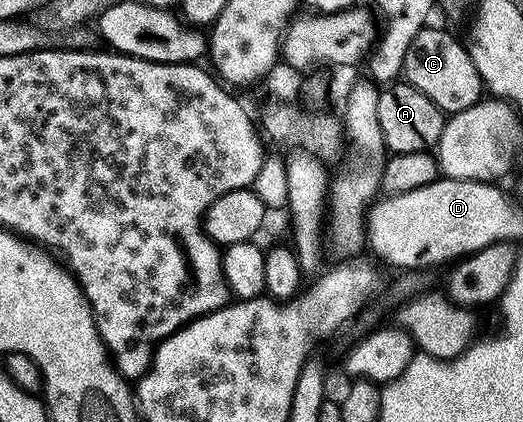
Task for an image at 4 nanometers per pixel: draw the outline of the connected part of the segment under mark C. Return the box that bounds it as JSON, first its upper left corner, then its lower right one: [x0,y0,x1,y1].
[403,26,486,114]

